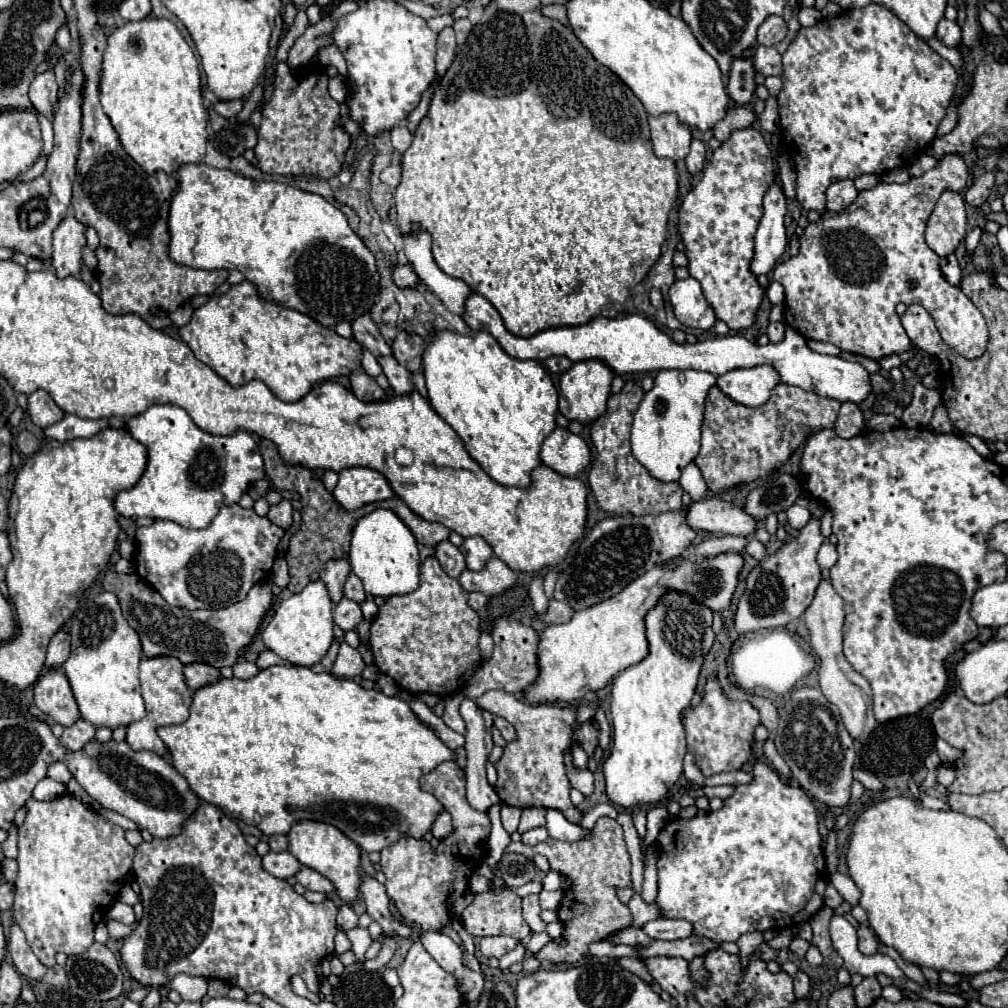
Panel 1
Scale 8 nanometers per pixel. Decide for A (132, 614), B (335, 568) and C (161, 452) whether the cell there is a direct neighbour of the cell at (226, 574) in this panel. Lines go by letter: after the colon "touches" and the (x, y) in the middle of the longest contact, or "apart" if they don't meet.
A: touches (193, 609)
B: apart
C: touches (195, 528)

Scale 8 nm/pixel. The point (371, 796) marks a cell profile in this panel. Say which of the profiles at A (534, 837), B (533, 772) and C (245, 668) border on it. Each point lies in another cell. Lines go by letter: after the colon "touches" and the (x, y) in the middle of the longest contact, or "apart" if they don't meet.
A: apart
B: apart
C: touches (246, 678)

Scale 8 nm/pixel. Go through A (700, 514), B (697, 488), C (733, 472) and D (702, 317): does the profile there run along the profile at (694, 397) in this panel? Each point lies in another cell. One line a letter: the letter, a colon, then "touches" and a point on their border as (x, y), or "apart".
A: apart
B: touches (683, 469)
C: touches (702, 422)
D: apart

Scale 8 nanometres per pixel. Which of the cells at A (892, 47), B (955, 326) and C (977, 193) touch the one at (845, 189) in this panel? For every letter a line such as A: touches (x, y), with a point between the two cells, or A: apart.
A: touches (830, 185)
B: touches (844, 208)
C: apart

